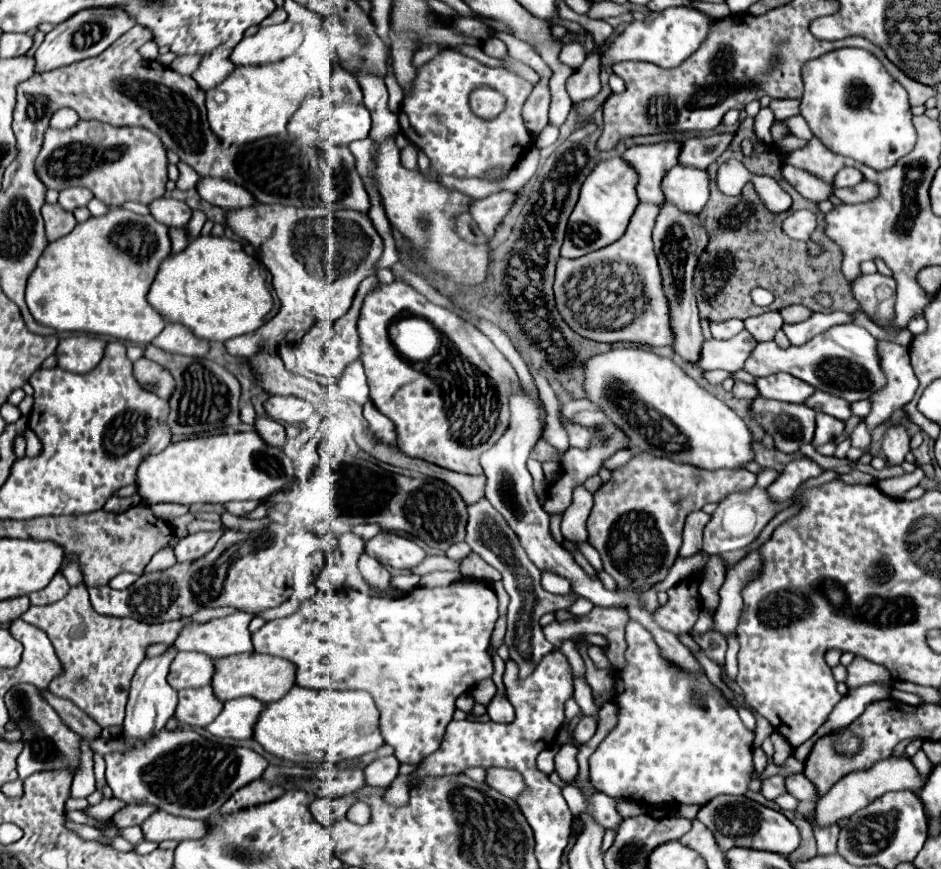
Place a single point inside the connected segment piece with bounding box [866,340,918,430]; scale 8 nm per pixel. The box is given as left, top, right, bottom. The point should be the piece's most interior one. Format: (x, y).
(901, 383)

